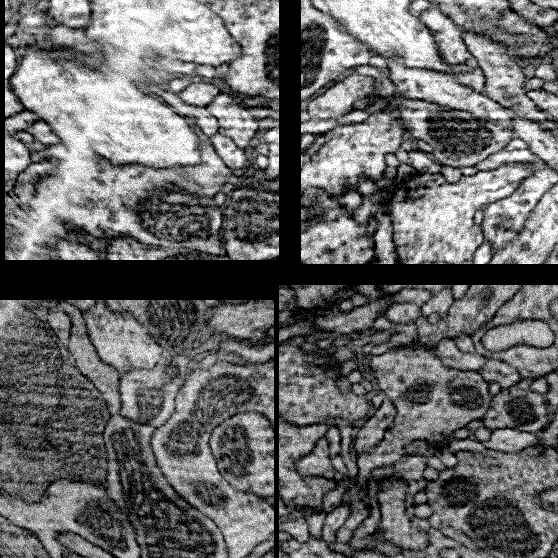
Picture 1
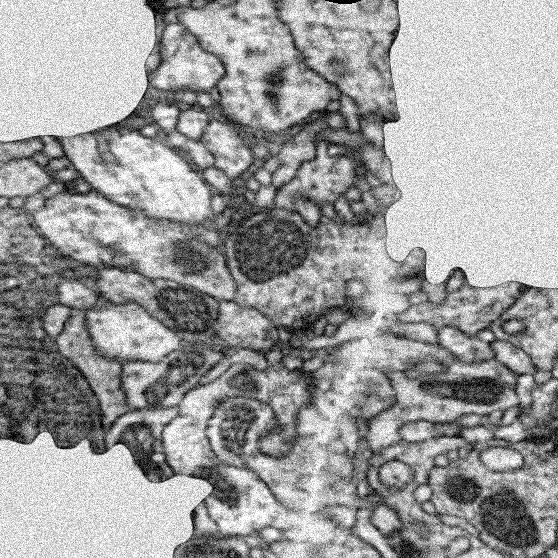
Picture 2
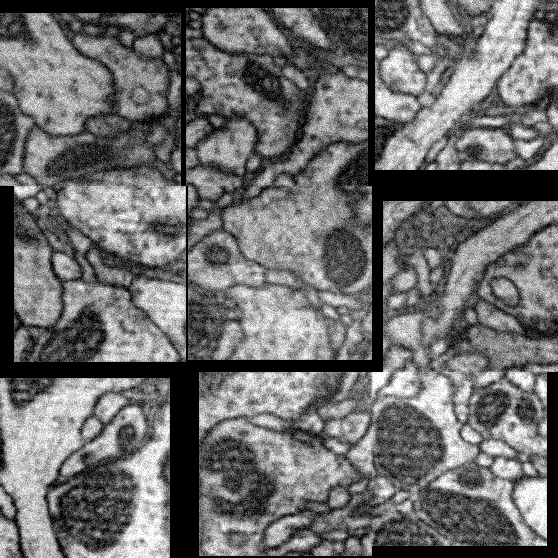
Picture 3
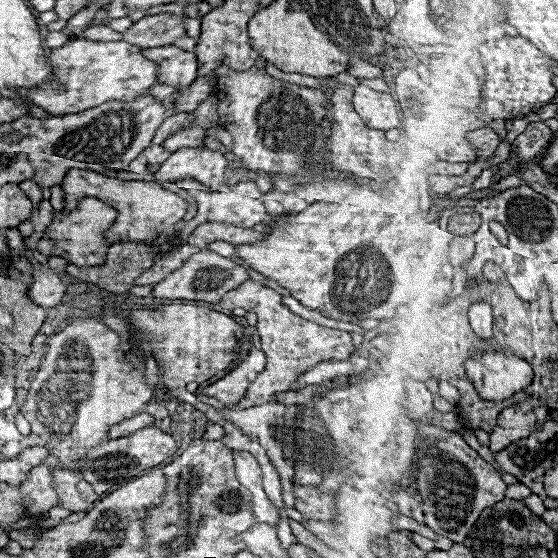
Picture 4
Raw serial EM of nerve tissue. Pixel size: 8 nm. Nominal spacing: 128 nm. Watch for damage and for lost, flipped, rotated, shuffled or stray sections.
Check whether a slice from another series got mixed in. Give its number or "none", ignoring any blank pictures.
none

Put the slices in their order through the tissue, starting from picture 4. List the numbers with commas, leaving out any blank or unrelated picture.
4, 3, 1, 2

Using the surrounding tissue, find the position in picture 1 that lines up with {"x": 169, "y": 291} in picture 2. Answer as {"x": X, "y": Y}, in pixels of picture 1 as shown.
{"x": 162, "y": 251}

